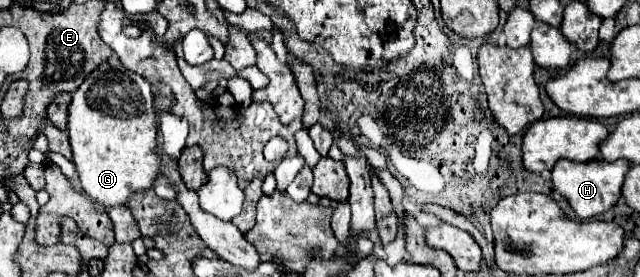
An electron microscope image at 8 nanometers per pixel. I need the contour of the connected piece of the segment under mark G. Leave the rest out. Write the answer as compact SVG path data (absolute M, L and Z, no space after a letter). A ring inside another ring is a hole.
M106 61L94 69L84 83L72 93L72 103L68 107L68 135L74 153L74 165L82 181L82 189L102 207L124 205L134 191L144 191L152 187L152 181L160 175L160 163L154 153L158 145L156 113L152 107L152 85L142 79L142 75L128 71L116 61Z

